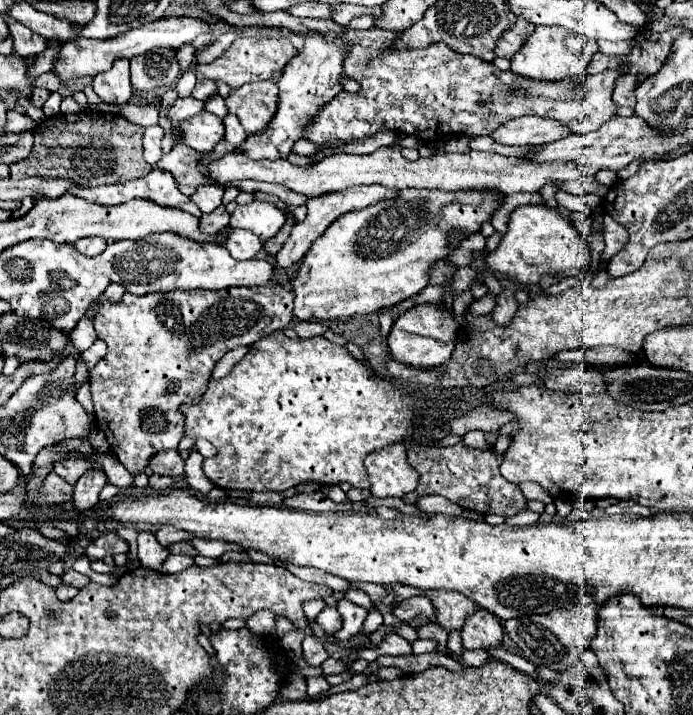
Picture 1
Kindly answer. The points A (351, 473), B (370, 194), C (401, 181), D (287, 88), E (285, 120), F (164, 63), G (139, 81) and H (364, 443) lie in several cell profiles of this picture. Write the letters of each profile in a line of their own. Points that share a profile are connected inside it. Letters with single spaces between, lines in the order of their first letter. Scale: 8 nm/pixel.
A H
B
C
D E
F G

